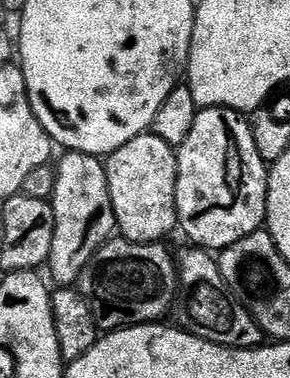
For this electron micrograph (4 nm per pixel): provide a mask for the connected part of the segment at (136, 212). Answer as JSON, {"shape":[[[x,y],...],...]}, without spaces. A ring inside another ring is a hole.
{"shape":[[[154,132],[138,134],[136,138],[129,140],[129,144],[112,152],[106,159],[105,165],[111,199],[115,208],[117,230],[126,241],[159,244],[164,241],[163,237],[166,234],[177,230],[179,221],[179,159],[176,147],[161,140],[161,136],[157,136]]]}

